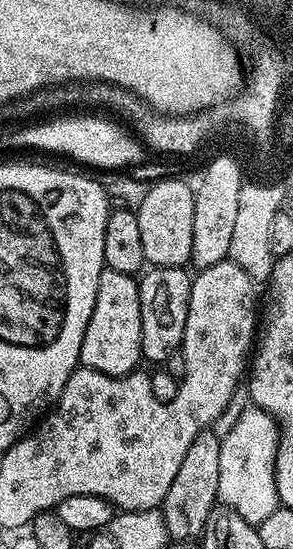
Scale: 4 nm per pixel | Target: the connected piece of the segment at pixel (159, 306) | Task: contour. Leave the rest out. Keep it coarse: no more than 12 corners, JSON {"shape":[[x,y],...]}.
{"shape":[[183,266],[139,275],[142,358],[182,350],[192,278]]}

